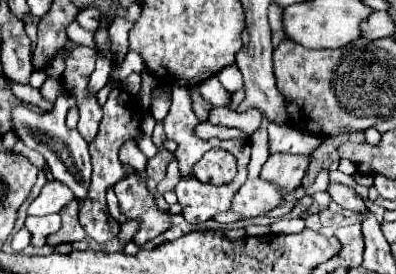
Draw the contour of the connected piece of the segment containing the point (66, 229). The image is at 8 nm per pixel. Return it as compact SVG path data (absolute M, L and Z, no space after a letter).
M71 201L71 203L67 203L67 207L63 207L63 211L59 211L59 215L63 219L61 229L47 237L47 245L55 247L61 243L75 243L75 241L85 239L85 231L77 221L77 209L79 209L79 203Z

